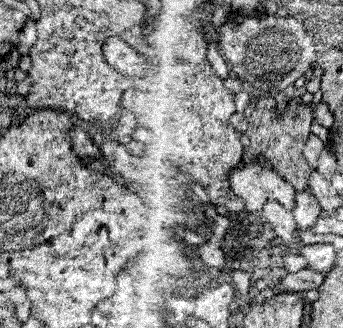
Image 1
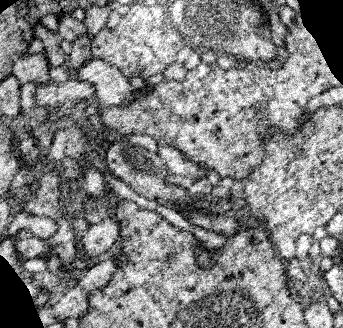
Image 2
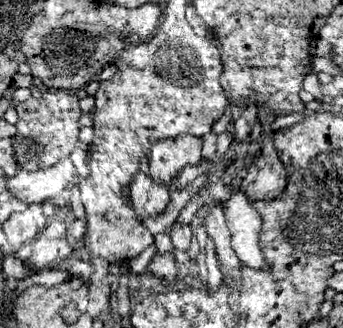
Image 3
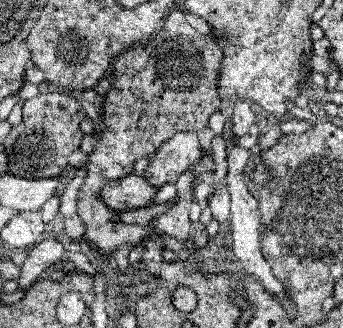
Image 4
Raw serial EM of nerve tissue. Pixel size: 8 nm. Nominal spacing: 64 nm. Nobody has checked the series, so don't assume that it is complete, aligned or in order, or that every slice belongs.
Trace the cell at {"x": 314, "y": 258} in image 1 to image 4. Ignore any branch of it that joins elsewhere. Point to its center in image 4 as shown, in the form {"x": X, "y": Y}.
{"x": 23, "y": 232}

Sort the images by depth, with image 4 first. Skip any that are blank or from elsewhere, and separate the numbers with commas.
4, 3, 2, 1

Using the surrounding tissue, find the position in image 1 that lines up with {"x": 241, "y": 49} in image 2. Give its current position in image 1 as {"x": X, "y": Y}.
{"x": 228, "y": 52}

